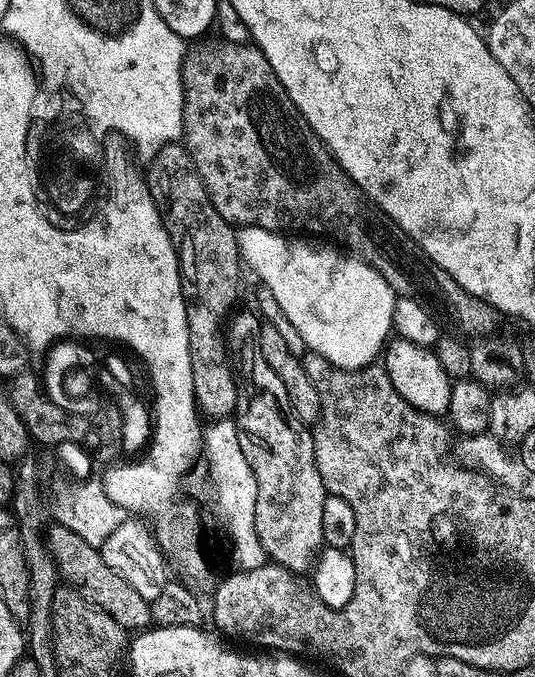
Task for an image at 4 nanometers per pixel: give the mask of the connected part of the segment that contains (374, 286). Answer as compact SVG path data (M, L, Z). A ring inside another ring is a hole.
M240 228L236 233L236 241L240 247L240 259L254 275L260 279L259 283L263 287L270 290L270 294L274 294L274 302L278 302L278 306L282 306L282 314L286 314L286 318L290 322L294 322L294 330L298 330L298 334L302 334L302 342L308 352L316 352L322 358L326 358L326 362L330 362L339 368L367 368L383 353L392 332L392 315L394 314L394 306L398 299L392 287L386 282L386 278L382 278L382 274L378 274L378 270L374 270L364 260L355 254L349 254L347 251L339 250L335 252L332 248L315 248L312 244L307 244L307 239L293 238L288 234L271 232L270 230L262 230L261 228Z

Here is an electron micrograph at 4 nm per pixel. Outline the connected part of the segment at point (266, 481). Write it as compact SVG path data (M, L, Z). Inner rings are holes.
M255 311L238 312L227 321L226 343L236 374L234 419L238 442L258 482L258 502L254 506L258 538L271 563L304 574L313 567L324 544L322 506L326 493L314 458L312 432L290 406L282 378L258 358L260 347L256 339L260 337L261 317Z

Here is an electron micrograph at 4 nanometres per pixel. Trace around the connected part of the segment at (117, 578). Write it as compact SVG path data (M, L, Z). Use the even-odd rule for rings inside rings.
M53 523L46 532L47 552L51 560L56 564L56 571L59 579L67 587L76 589L81 596L86 597L90 603L101 608L106 614L114 618L125 630L144 630L152 624L152 605L122 574L110 570L102 558L99 547L91 545L85 539L80 538L73 530L68 530L66 526Z

